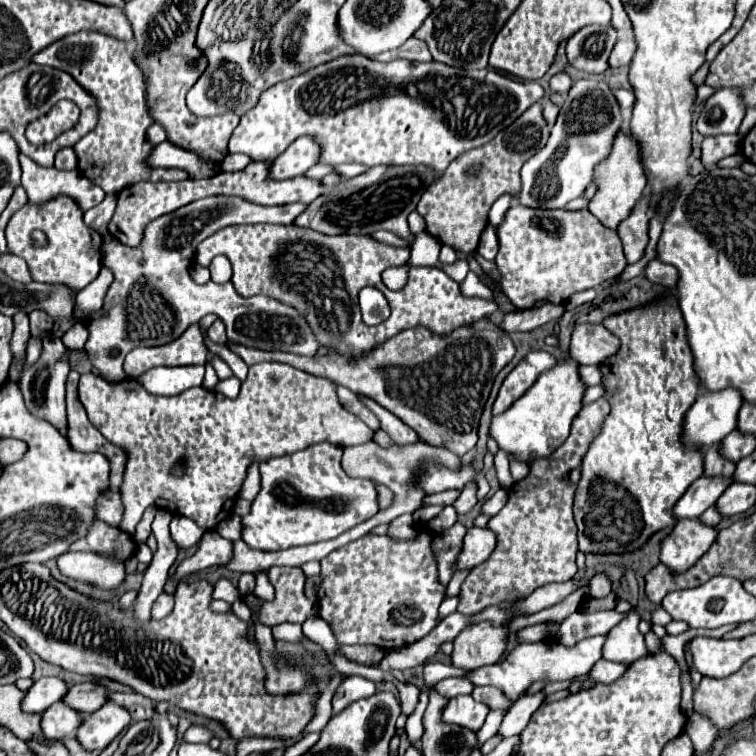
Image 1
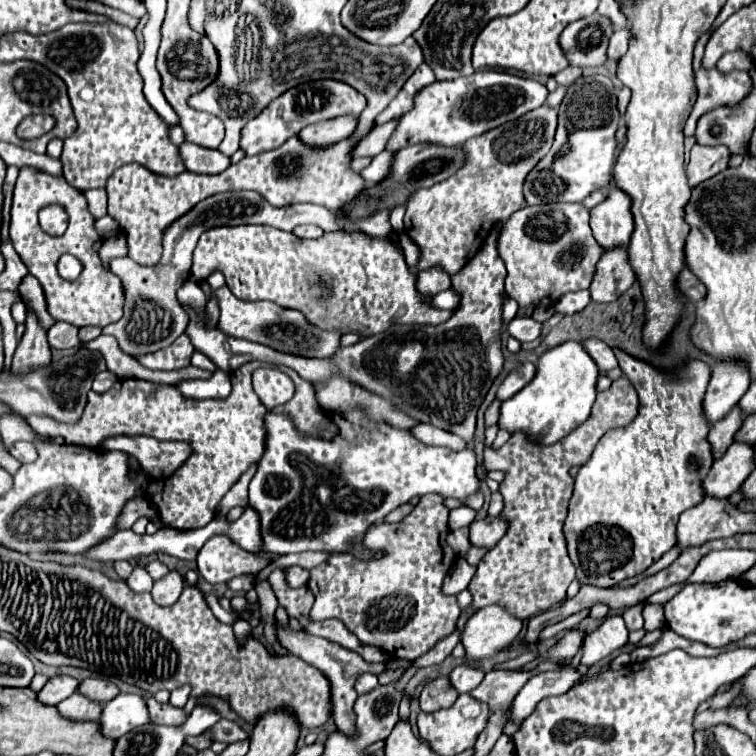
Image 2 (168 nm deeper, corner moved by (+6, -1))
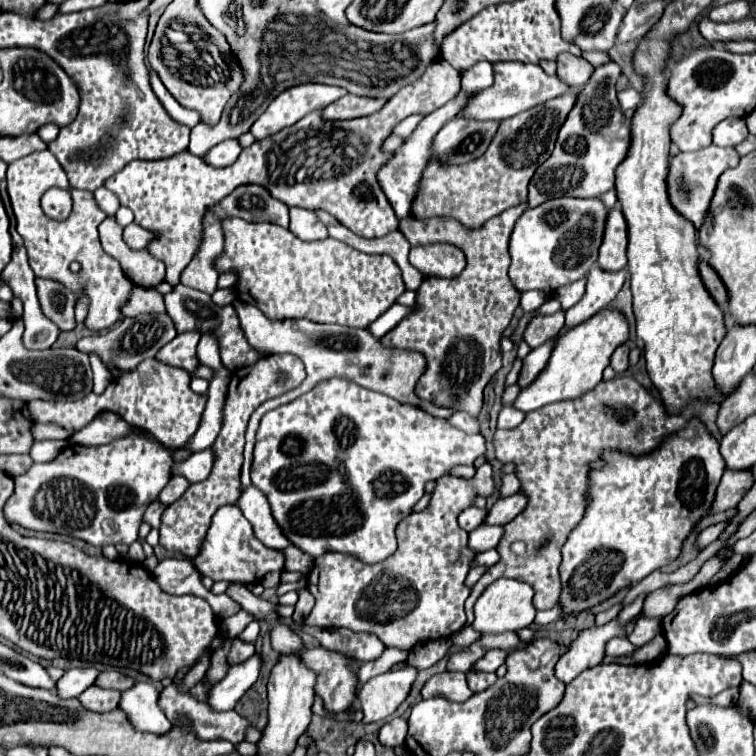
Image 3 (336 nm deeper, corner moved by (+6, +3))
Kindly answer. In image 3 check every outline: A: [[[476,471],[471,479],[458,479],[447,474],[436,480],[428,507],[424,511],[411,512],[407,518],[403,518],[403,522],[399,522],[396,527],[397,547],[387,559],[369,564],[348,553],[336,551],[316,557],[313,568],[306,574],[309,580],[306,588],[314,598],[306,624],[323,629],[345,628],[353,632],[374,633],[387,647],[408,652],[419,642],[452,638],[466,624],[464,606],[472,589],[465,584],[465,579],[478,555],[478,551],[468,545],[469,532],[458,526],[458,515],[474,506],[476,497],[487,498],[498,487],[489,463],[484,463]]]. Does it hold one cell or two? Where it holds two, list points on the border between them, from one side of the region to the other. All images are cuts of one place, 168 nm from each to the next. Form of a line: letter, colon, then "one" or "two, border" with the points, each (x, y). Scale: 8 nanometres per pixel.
A: one

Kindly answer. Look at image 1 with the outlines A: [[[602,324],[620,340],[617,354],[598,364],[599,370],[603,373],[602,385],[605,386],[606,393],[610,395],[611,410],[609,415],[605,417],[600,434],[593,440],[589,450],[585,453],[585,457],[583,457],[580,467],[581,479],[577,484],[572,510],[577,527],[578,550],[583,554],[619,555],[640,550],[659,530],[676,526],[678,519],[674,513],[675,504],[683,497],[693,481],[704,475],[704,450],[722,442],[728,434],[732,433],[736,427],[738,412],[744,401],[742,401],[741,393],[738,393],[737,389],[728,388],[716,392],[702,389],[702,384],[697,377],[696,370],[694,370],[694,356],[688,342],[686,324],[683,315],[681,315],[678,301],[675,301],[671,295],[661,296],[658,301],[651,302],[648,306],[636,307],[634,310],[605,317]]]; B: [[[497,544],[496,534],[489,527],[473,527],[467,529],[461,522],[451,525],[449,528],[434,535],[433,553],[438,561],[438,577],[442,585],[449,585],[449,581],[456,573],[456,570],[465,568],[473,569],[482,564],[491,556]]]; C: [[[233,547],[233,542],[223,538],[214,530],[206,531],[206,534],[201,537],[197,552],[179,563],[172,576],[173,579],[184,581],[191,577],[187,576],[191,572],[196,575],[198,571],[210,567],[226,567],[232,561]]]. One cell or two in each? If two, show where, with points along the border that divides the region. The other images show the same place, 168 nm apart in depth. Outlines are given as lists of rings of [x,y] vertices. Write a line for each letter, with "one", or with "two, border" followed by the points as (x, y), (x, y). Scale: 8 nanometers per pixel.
A: two, border (702, 389), (685, 412), (681, 440), (690, 447), (699, 448), (703, 451)
B: two, border (468, 529), (456, 560), (456, 569)
C: one

